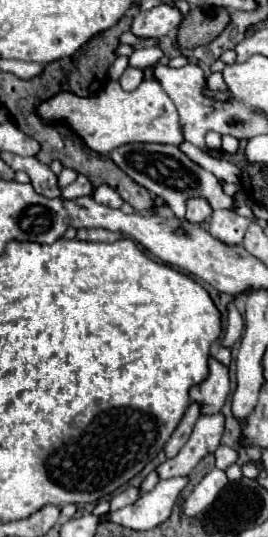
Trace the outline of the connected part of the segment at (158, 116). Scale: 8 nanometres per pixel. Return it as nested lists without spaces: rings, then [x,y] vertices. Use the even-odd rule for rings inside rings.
[[[144,80],[136,90],[126,92],[118,82],[108,82],[104,90],[90,98],[78,98],[70,92],[50,98],[38,106],[42,118],[62,118],[82,140],[98,154],[108,154],[114,148],[128,142],[156,142],[156,144],[174,144],[184,142],[180,128],[180,118],[174,102],[162,90],[156,80]]]

